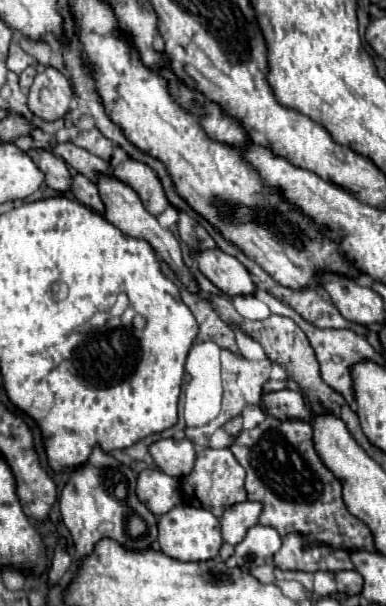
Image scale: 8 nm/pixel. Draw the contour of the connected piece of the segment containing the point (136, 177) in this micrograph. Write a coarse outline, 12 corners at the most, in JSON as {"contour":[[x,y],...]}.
{"contour":[[125,160],[113,170],[117,180],[139,194],[159,216],[169,206],[161,182],[147,164]]}

